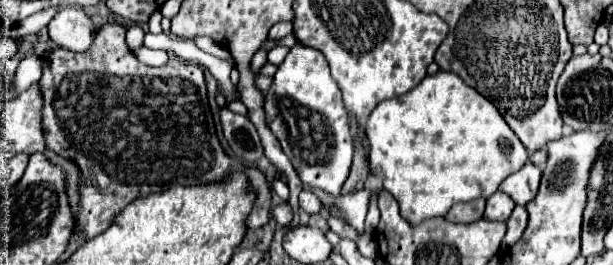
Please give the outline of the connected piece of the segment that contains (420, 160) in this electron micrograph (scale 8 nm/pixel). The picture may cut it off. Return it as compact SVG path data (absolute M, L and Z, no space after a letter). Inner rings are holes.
M440 70L434 76L426 76L408 94L380 102L370 114L364 130L370 146L372 174L382 178L384 190L398 200L402 218L412 226L418 226L426 218L446 216L446 212L458 202L492 196L502 180L512 172L518 172L528 158L526 148L518 136L510 132L510 126L502 120L494 104L464 84L454 72ZM506 142L512 144L510 150L504 148Z

